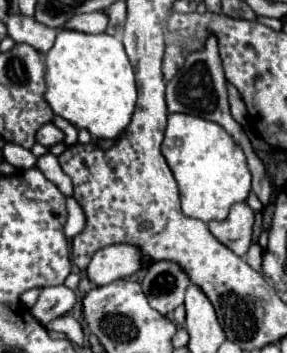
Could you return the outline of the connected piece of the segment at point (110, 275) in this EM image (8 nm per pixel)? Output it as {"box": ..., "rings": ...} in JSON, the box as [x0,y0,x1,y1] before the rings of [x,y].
{"box":[87,244,147,286],"rings":[[[113,244],[113,246],[101,248],[99,252],[95,252],[87,268],[87,276],[97,286],[105,286],[119,278],[129,278],[145,266],[147,264],[143,262],[139,246]]]}

